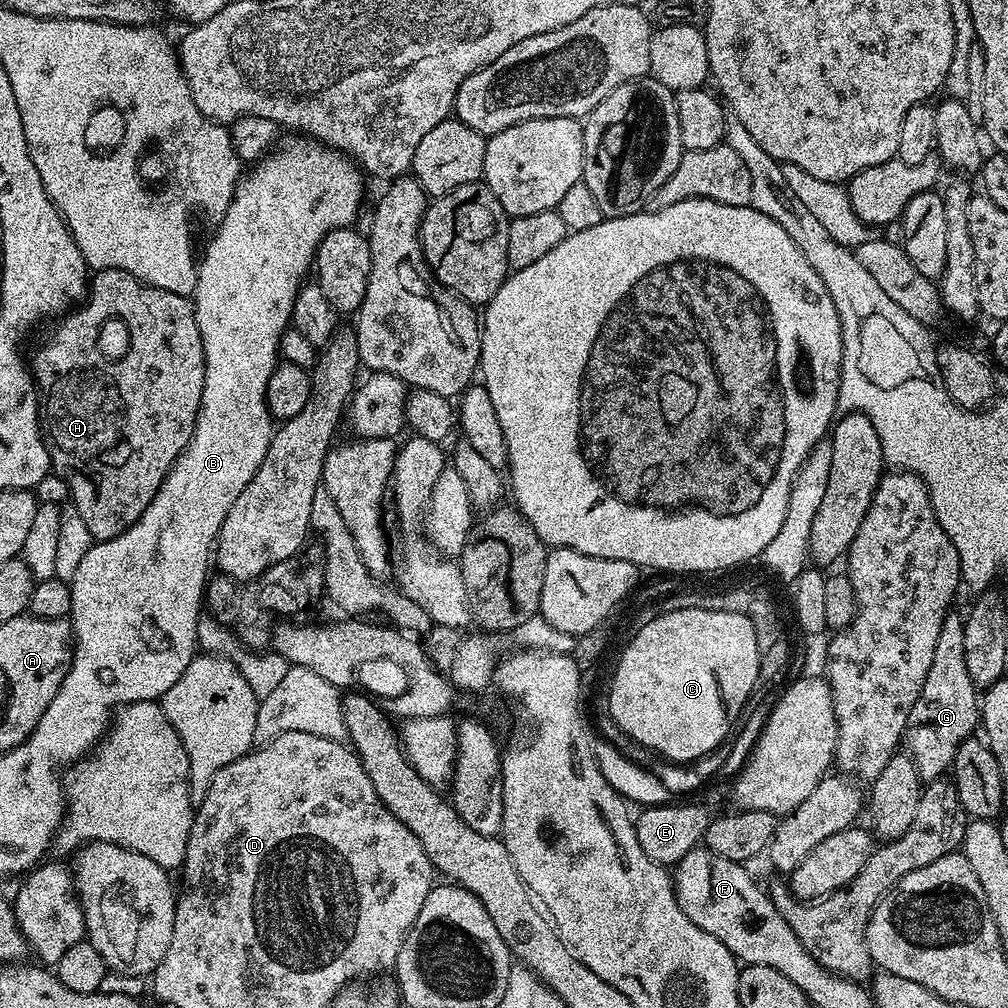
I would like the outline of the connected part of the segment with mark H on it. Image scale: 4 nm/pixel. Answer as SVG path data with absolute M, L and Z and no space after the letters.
M117 268L99 269L91 277L90 291L86 299L75 310L69 311L60 322L61 324L53 330L48 345L38 349L36 357L33 360L31 357L30 360L30 371L40 398L40 430L44 433L44 441L52 459L51 471L64 480L68 487L70 503L76 507L78 514L82 514L86 522L86 530L90 530L93 541L113 540L143 514L144 507L154 498L160 483L164 481L164 475L171 470L172 463L179 458L184 447L190 442L204 389L202 338L198 334L198 326L192 313L192 301L189 297L179 296L161 288L149 288L148 285L140 283L130 274Z

